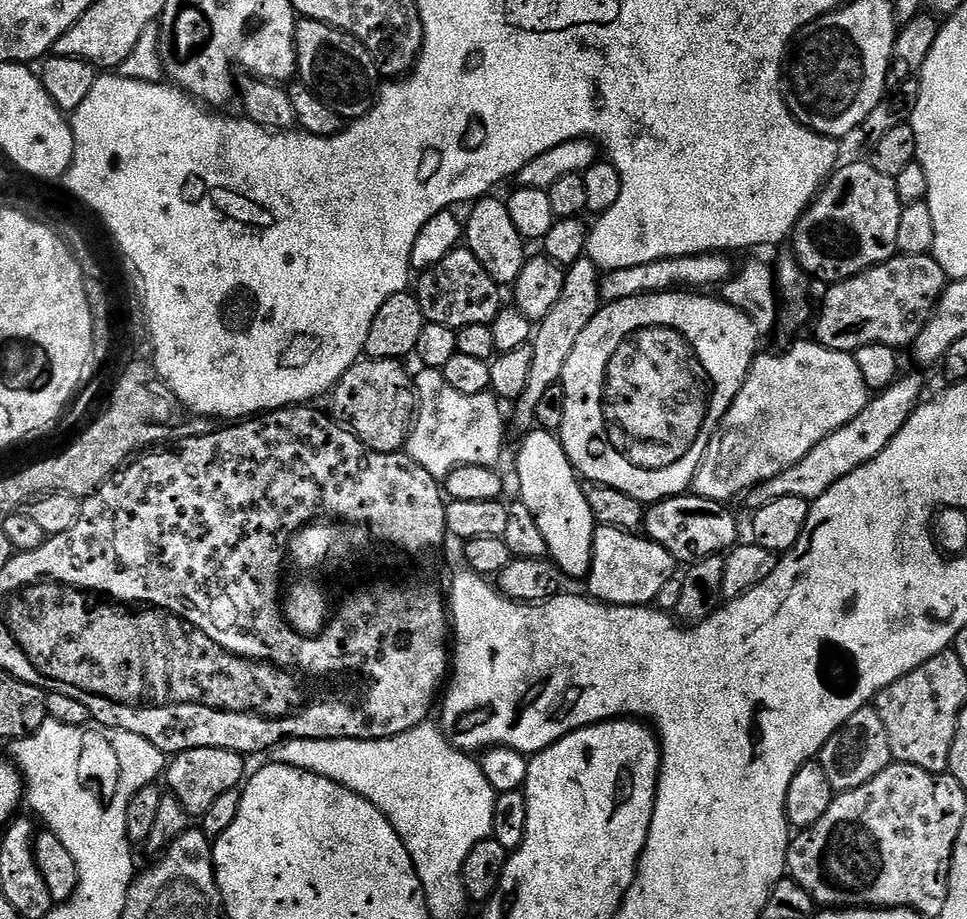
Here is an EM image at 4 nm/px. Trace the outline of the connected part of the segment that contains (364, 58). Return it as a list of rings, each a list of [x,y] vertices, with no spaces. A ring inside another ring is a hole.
[[[301,19],[297,23],[296,67],[299,79],[348,122],[368,115],[368,111],[376,104],[376,97],[382,87],[380,69],[376,67],[374,58],[366,50],[364,43],[361,40],[355,40],[350,33],[344,32],[340,28],[332,28],[330,25],[317,20]]]

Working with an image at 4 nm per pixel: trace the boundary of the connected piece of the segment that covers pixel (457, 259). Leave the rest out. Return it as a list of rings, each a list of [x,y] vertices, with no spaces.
[[[459,246],[446,254],[433,268],[419,273],[420,281],[415,281],[414,294],[422,306],[422,314],[429,324],[450,326],[457,330],[466,326],[479,324],[491,325],[492,320],[500,312],[501,285],[486,274],[486,266],[474,258],[474,254],[466,246]]]

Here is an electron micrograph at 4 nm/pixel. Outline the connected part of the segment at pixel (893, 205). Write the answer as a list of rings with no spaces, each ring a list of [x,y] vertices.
[[[868,162],[837,167],[816,199],[808,205],[808,211],[796,223],[796,230],[790,237],[791,251],[813,281],[825,280],[825,285],[831,286],[839,280],[848,280],[897,255],[898,218],[902,218],[904,207],[898,198],[895,179],[880,174]]]

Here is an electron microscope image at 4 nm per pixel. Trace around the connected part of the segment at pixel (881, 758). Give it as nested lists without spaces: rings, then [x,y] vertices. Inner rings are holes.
[[[869,706],[858,710],[846,718],[846,722],[826,742],[821,750],[818,762],[822,770],[826,770],[826,778],[830,778],[830,786],[833,793],[849,792],[858,786],[866,786],[882,770],[886,770],[893,764],[892,751],[890,750],[890,738],[886,738],[886,726],[882,726],[882,718],[875,706]]]

